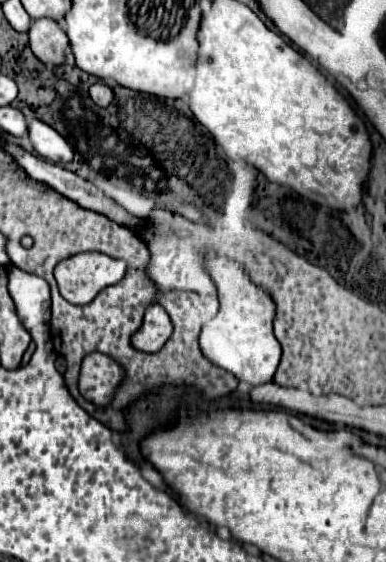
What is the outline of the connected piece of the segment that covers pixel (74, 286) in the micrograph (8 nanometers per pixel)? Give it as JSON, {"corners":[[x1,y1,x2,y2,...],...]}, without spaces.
{"corners":[[127,262,109,266,57,266,55,280,59,284,61,296,71,304,89,304,99,290,109,284,121,282,127,274]]}

